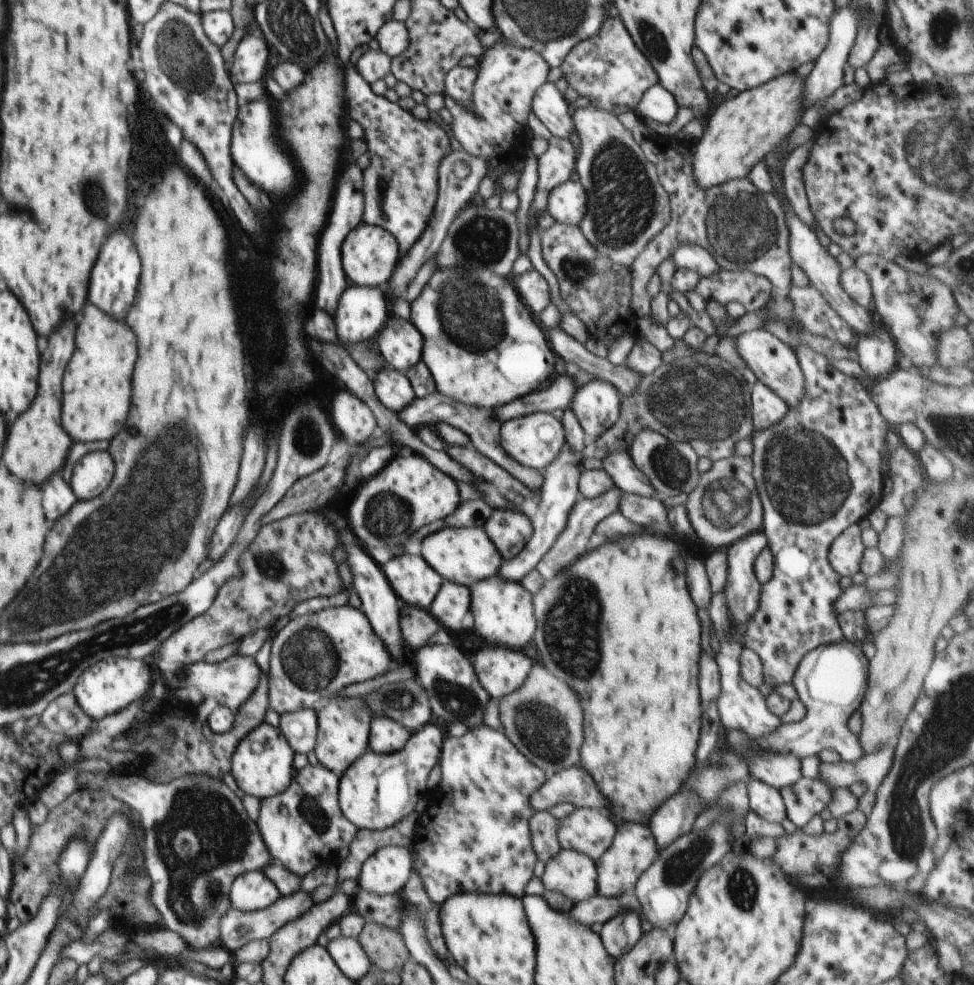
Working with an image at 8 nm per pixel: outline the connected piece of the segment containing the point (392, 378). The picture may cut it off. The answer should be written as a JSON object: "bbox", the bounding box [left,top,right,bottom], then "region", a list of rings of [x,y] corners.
{"bbox":[372,365,416,413],"region":[[[388,365],[382,366],[372,380],[378,400],[388,410],[399,413],[416,398],[409,378]]]}

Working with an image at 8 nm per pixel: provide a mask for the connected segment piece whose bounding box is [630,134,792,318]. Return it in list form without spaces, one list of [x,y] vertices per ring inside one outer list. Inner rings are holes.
[[[652,134],[649,141],[643,145],[645,155],[657,168],[660,184],[669,194],[671,202],[670,222],[659,232],[637,256],[631,264],[632,298],[631,307],[636,316],[643,317],[651,314],[651,298],[646,291],[650,278],[657,272],[657,268],[671,254],[682,245],[698,245],[710,251],[719,262],[722,270],[737,271],[749,270],[766,277],[772,284],[776,294],[786,296],[791,288],[789,251],[790,231],[784,222],[785,214],[779,198],[774,193],[765,193],[758,190],[748,177],[725,181],[711,189],[701,187],[693,177],[693,147],[692,144],[679,140],[677,137],[663,137]]]

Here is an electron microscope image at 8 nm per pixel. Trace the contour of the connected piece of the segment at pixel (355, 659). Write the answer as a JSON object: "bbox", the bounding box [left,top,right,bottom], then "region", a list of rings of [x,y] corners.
{"bbox":[269,604,398,715],"region":[[[350,604],[297,616],[272,641],[269,706],[280,715],[313,709],[316,703],[331,699],[341,688],[376,678],[398,666],[366,615]]]}

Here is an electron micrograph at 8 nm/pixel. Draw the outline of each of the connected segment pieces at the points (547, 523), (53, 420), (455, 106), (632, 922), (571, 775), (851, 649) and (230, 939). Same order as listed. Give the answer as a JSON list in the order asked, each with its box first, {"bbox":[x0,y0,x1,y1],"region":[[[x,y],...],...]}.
[{"bbox":[496,443,582,582],"region":[[[565,443],[560,449],[559,455],[542,472],[544,484],[541,488],[540,502],[537,506],[536,514],[529,518],[533,524],[533,535],[529,538],[522,552],[519,552],[519,555],[512,560],[505,561],[496,575],[500,575],[509,581],[520,582],[552,548],[552,545],[566,526],[569,512],[581,498],[579,478],[582,474],[582,469],[582,461],[577,457],[575,450],[568,443]]]},{"bbox":[4,322,74,486],"region":[[[64,322],[52,336],[46,338],[48,348],[41,354],[39,368],[38,396],[33,398],[30,410],[26,410],[8,430],[8,440],[4,446],[4,464],[24,482],[32,482],[42,486],[52,474],[60,472],[66,464],[68,450],[72,446],[72,438],[62,430],[60,410],[62,410],[62,374],[66,364],[74,354],[74,326],[72,322]]]},{"bbox":[444,41,551,161],"region":[[[500,41],[485,49],[478,65],[471,110],[458,104],[451,96],[444,96],[445,107],[454,117],[448,131],[468,154],[498,161],[526,158],[530,106],[536,91],[547,82],[551,66],[534,49]]]},{"bbox":[599,911,644,959],"region":[[[632,911],[617,914],[605,922],[599,935],[608,954],[617,959],[629,953],[644,934],[641,922],[639,916]]]},{"bbox":[529,767,606,811],"region":[[[574,767],[559,770],[547,778],[529,800],[535,811],[548,811],[563,802],[574,804],[576,809],[588,807],[605,811],[606,806],[606,798],[598,792],[590,774]]]},{"bbox":[754,638,869,763],"region":[[[846,638],[829,644],[817,646],[801,658],[793,685],[798,696],[808,707],[806,716],[795,723],[782,723],[772,734],[754,739],[755,750],[760,749],[795,754],[798,758],[819,754],[824,748],[832,748],[842,760],[856,763],[865,754],[852,734],[848,723],[850,717],[862,704],[869,681],[869,660],[862,653],[861,644]]]},{"bbox":[220,890,315,954],"region":[[[298,890],[290,896],[281,896],[274,904],[257,911],[239,911],[232,908],[221,918],[220,945],[234,954],[241,946],[250,941],[269,939],[279,928],[282,928],[287,922],[301,917],[315,904],[312,901],[311,892]]]}]

